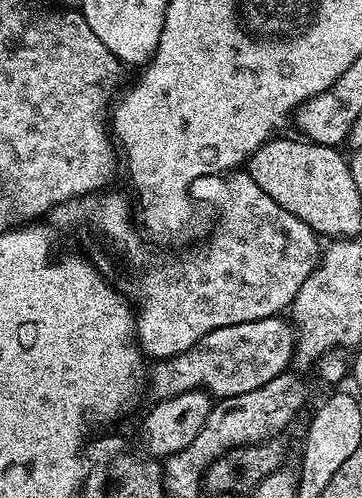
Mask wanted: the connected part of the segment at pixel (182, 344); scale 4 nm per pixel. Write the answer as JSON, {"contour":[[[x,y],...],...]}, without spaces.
{"contour":[[[234,170],[228,173],[227,179],[221,174],[199,178],[192,186],[191,195],[194,201],[206,200],[213,204],[224,198],[228,188],[229,228],[219,229],[198,252],[193,252],[190,256],[153,253],[141,241],[142,233],[135,223],[134,213],[133,216],[129,213],[128,202],[123,197],[116,196],[113,190],[66,200],[52,209],[51,217],[53,216],[59,227],[74,228],[79,235],[93,240],[89,244],[88,255],[102,273],[112,277],[116,287],[131,301],[137,318],[136,343],[141,345],[146,357],[154,361],[165,360],[168,356],[178,356],[191,350],[213,330],[235,326],[239,322],[255,322],[282,315],[292,305],[303,282],[311,278],[323,255],[322,245],[317,245],[317,233],[312,232],[299,218],[295,218],[295,214],[283,210],[283,206],[279,206],[275,198],[263,194],[263,190],[255,186],[248,171]]]}

